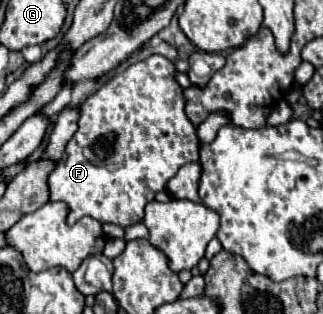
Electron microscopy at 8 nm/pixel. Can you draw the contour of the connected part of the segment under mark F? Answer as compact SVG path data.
M152 55L112 77L80 105L78 131L68 141L68 153L56 163L48 181L50 201L62 201L68 205L68 225L74 225L86 215L100 223L114 223L124 229L136 225L144 217L144 205L154 201L158 191L166 189L166 183L178 173L178 169L186 163L198 161L200 141L194 125L184 113L182 87L174 81L174 71L176 67L172 61L162 55Z

